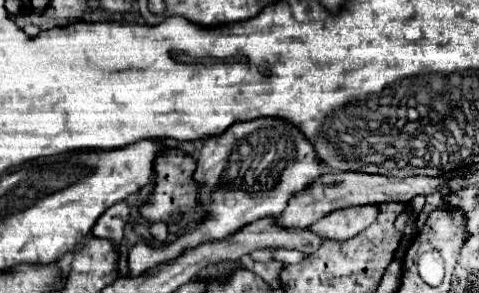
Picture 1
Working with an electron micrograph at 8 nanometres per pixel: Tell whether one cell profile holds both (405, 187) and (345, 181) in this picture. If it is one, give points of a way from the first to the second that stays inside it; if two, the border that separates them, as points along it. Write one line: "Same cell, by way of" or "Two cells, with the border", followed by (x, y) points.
Same cell, by way of (375, 189)

